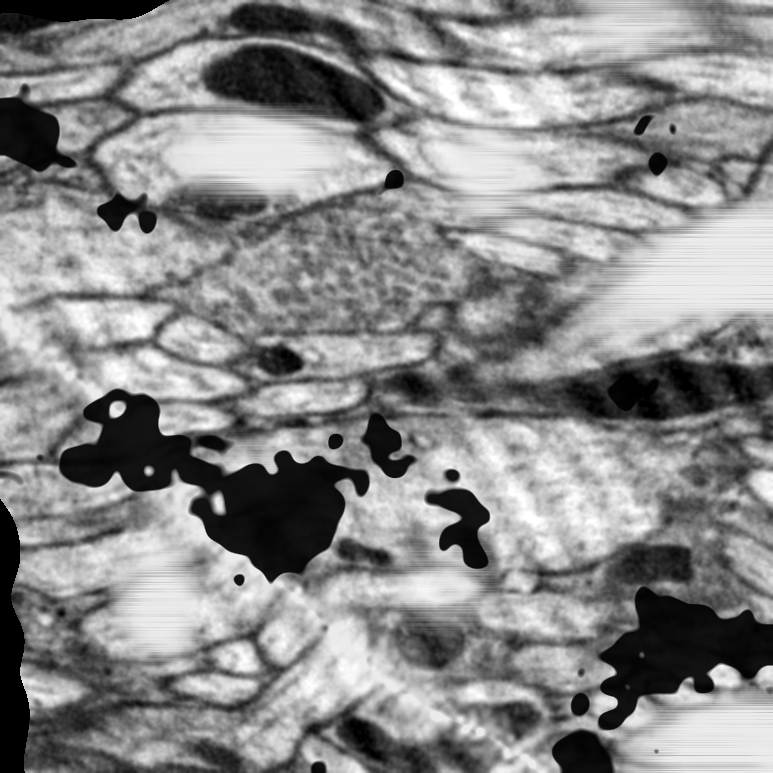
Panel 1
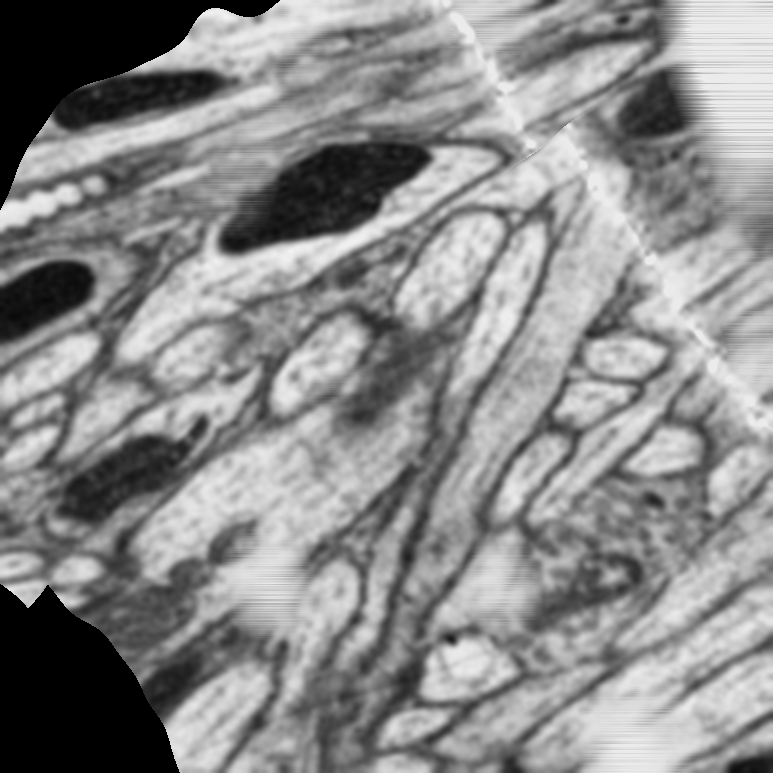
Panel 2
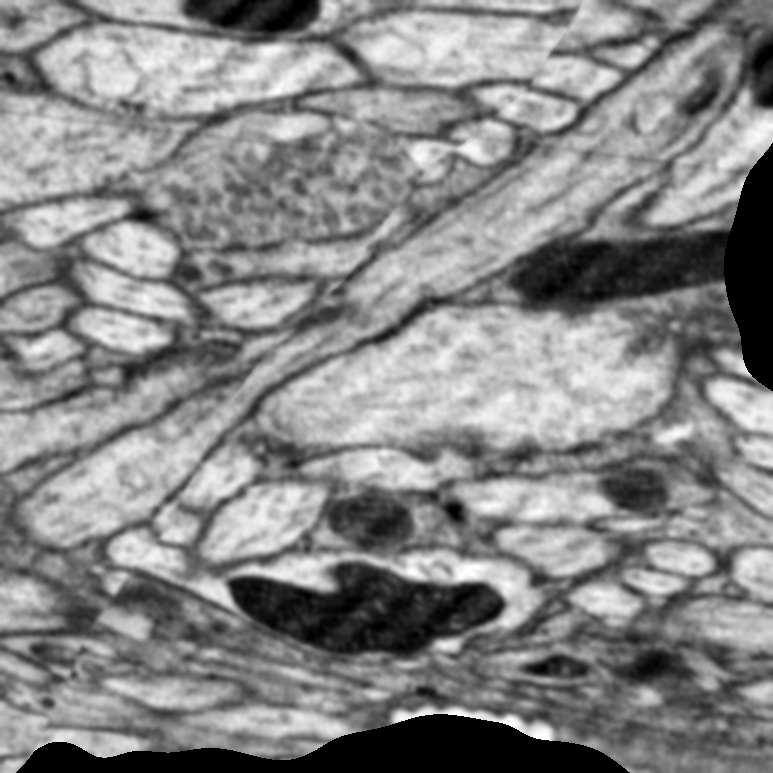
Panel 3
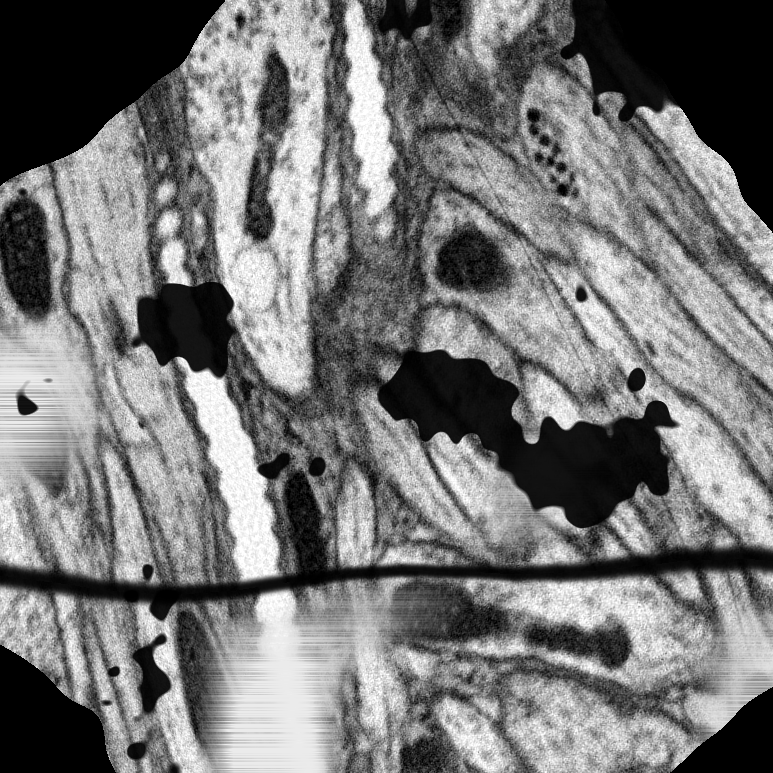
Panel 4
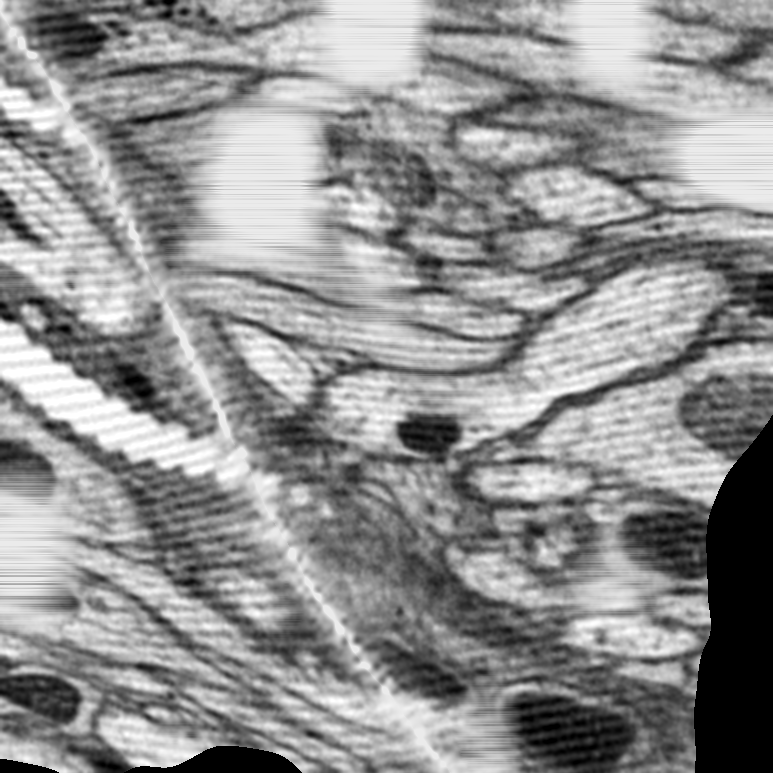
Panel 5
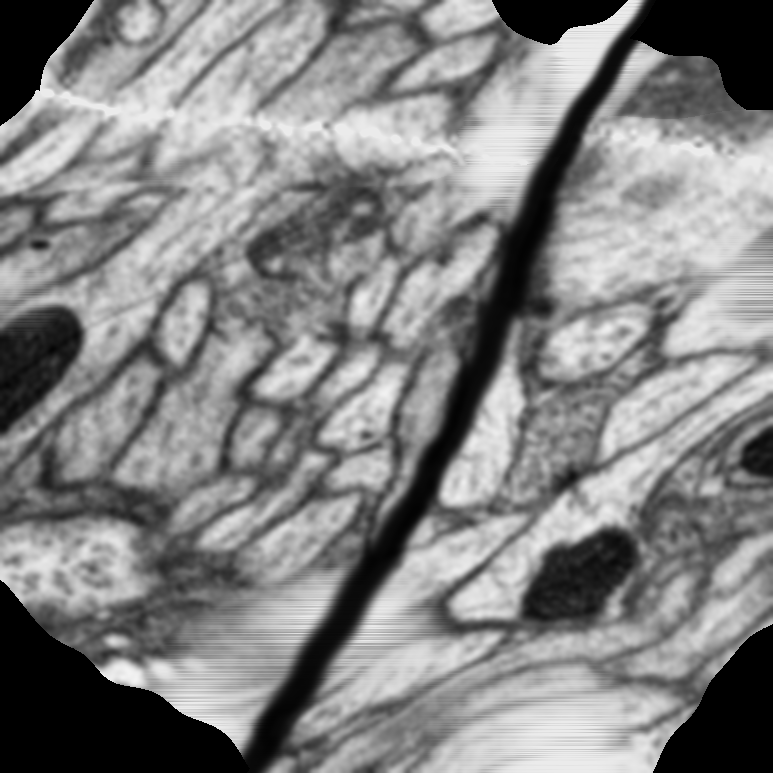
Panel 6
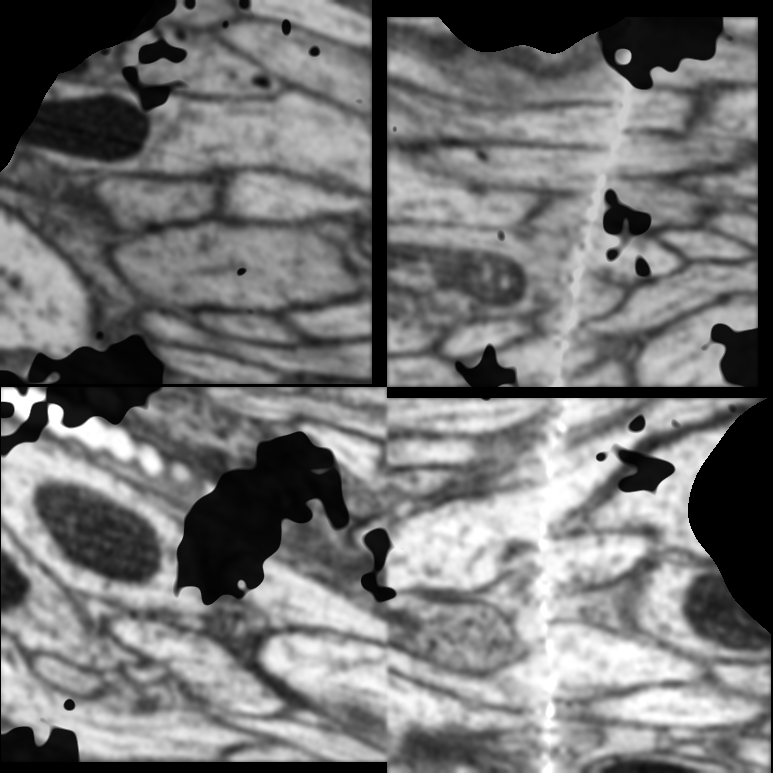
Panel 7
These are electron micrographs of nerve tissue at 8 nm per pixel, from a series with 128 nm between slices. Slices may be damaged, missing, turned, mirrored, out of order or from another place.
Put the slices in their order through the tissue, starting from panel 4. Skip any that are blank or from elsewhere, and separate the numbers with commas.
4, 5, 7, 6, 2, 3, 1

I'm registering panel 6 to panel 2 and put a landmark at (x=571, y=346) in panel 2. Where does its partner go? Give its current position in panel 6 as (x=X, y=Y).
(x=396, y=470)

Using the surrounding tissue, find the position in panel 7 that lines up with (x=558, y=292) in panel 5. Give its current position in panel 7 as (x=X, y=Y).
(x=631, y=335)

